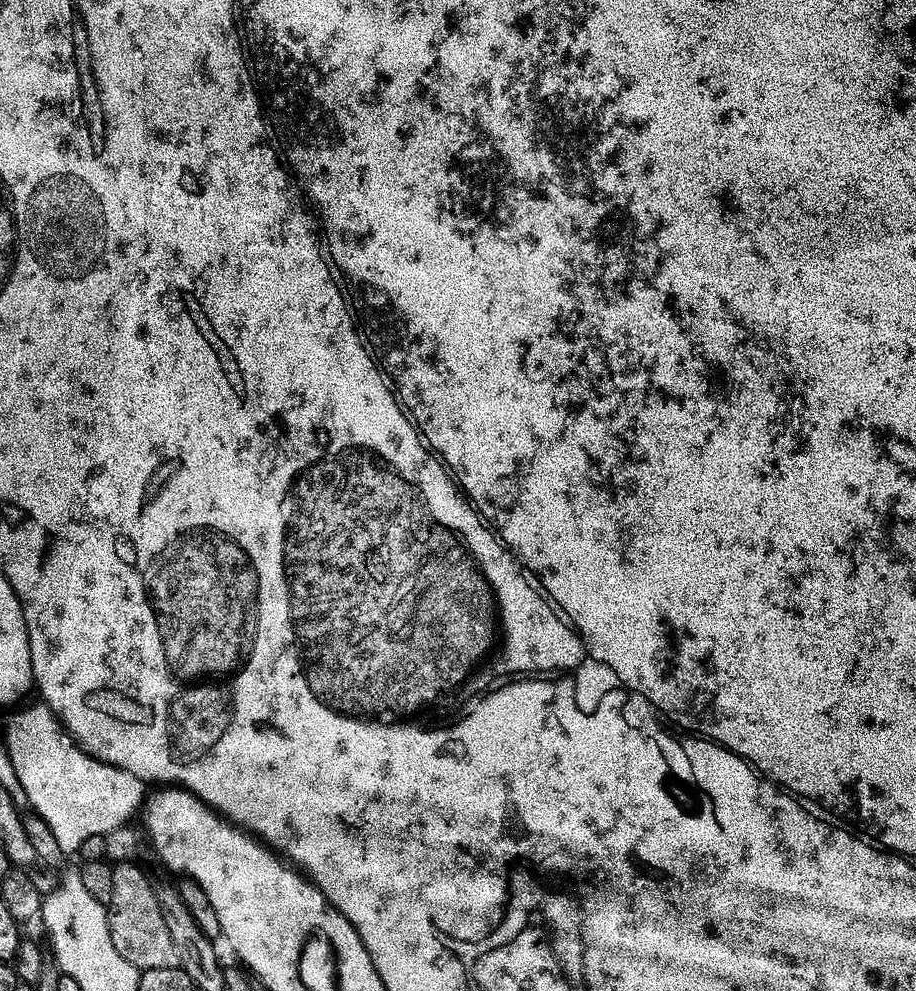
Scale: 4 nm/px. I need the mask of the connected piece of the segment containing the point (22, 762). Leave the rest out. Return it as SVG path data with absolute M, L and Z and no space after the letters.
M37 702L33 708L28 708L13 718L12 725L8 728L8 748L12 751L12 768L20 779L20 788L28 795L28 800L36 811L33 813L52 829L58 838L58 846L62 846L66 854L79 853L81 846L90 838L108 837L122 827L123 820L120 819L124 812L139 813L145 807L145 781L113 764L105 764L85 751L43 702Z

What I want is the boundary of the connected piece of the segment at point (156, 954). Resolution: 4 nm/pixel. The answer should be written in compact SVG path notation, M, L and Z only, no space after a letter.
M120 862L114 867L114 894L112 903L107 905L114 950L141 973L181 967L182 957L174 946L174 938L170 938L170 930L166 930L166 918L156 897L157 885L152 885L151 878L138 865L136 862Z

